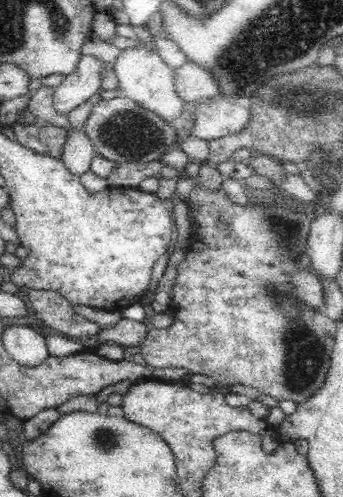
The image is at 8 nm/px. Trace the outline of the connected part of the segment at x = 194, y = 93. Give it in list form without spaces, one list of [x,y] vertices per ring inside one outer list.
[[[187,61],[184,66],[173,72],[176,93],[188,108],[196,105],[201,98],[217,97],[219,86],[206,70],[198,67],[198,64]]]

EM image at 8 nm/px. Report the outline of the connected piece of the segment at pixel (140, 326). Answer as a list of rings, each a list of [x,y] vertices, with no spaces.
[[[122,316],[120,322],[109,329],[102,329],[96,334],[96,342],[105,344],[108,340],[118,342],[120,345],[128,346],[130,349],[137,349],[150,332],[148,326],[143,322],[132,321]]]

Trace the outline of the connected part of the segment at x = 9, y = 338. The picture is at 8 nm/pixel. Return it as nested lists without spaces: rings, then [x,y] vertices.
[[[7,325],[2,330],[1,339],[6,352],[22,366],[38,366],[48,358],[44,336],[31,327]]]

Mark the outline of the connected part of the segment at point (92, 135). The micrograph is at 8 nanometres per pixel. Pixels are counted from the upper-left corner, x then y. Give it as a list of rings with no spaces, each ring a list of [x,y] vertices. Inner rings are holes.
[[[118,94],[115,98],[100,99],[91,110],[84,127],[96,155],[116,162],[152,162],[174,150],[182,134],[154,111],[142,108],[137,102]]]

